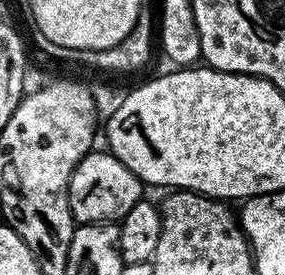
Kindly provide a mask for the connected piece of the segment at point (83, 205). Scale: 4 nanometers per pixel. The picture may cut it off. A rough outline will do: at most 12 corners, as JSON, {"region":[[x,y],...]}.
{"region":[[107,149],[68,182],[77,224],[119,221],[145,194]]}

